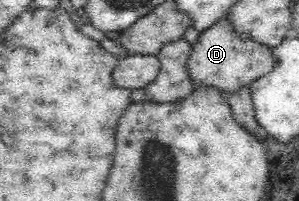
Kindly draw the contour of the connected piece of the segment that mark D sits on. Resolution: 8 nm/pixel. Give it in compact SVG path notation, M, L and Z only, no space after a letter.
M223 17L203 31L198 41L192 44L186 66L196 87L213 85L226 96L244 84L252 84L257 77L270 72L274 65L274 53L271 48L253 40L247 34L239 33L238 29L235 29L234 20Z

